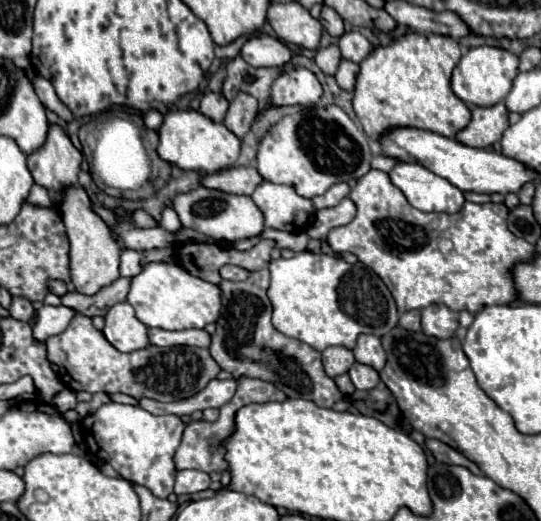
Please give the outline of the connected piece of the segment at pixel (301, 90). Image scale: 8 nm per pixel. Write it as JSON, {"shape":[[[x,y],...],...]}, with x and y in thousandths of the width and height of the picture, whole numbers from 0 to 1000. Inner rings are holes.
{"shape":[[[562,129],[521,140],[506,163],[495,198],[506,202],[580,202],[595,186],[595,163],[584,144]]]}

